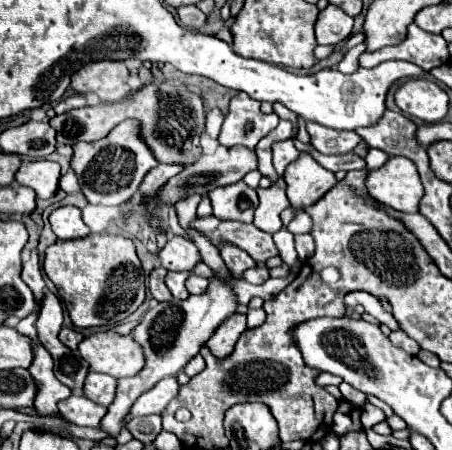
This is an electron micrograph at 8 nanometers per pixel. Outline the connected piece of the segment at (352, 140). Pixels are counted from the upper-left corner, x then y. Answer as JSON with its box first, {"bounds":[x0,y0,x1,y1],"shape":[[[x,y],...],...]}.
{"bounds":[306,121,362,155],"shape":[[[306,121],[306,131],[310,133],[310,145],[324,155],[350,153],[362,141],[356,131],[336,131],[324,125],[316,125],[314,121]]]}

